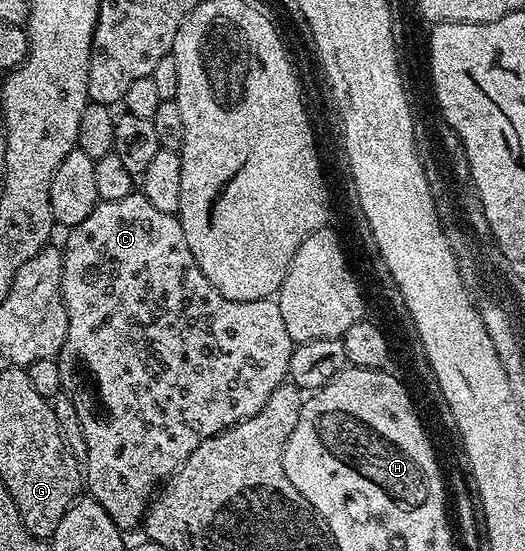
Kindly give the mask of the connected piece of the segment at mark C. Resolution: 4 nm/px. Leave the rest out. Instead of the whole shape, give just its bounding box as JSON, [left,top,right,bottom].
[56,193,295,529]

